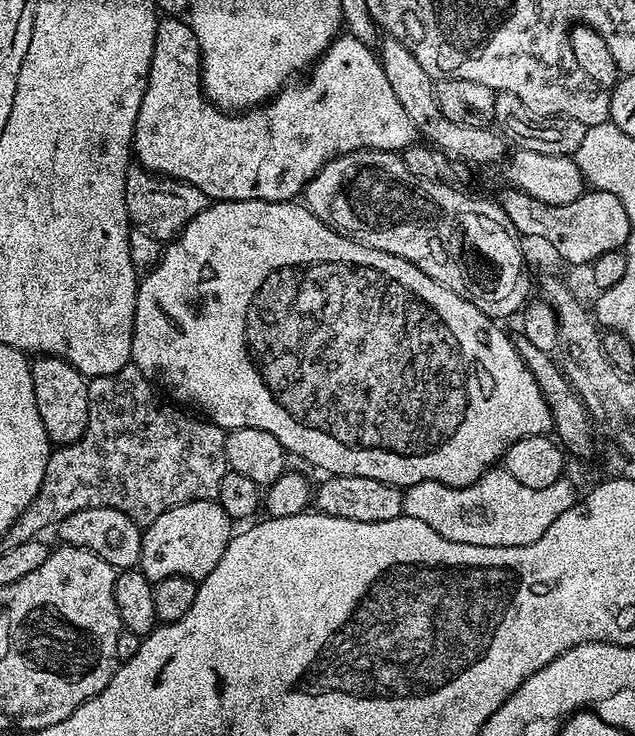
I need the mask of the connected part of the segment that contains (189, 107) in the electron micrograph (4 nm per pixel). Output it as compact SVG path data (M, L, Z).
M165 15L157 19L154 54L150 58L146 90L142 94L142 106L138 106L132 135L135 163L150 174L180 180L202 190L212 202L264 200L278 204L295 201L314 174L334 158L365 150L400 154L417 143L414 122L410 122L406 110L402 110L402 102L398 102L386 79L379 55L369 45L358 42L358 38L347 34L337 36L307 76L308 80L301 79L296 82L301 84L281 88L271 100L255 108L239 114L221 110L204 95L200 83L200 47L191 24L180 16Z

